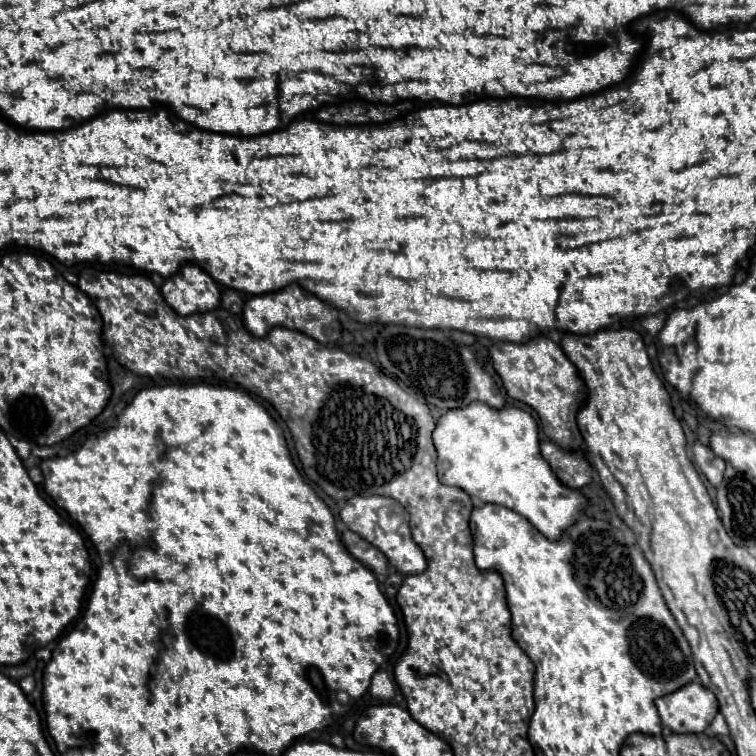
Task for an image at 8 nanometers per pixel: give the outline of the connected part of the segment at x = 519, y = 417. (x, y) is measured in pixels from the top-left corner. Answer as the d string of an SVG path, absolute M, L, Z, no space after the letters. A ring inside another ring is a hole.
M471 403L465 409L451 409L441 415L433 443L437 449L439 481L471 495L477 503L495 503L521 513L535 529L557 541L587 507L587 497L561 485L539 451L539 429L535 419L517 407L501 411L485 403Z

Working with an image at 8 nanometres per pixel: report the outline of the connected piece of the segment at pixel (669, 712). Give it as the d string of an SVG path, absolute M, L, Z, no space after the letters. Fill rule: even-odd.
M689 683L683 689L657 699L663 727L673 733L703 733L717 715L715 695L699 683Z

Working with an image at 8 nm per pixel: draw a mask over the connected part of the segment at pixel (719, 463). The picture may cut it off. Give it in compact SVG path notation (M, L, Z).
M695 443L693 445L693 461L695 461L695 465L701 469L701 473L707 477L707 481L713 487L717 487L723 481L723 473L725 473L727 463L721 457L717 457L711 451L711 447Z

